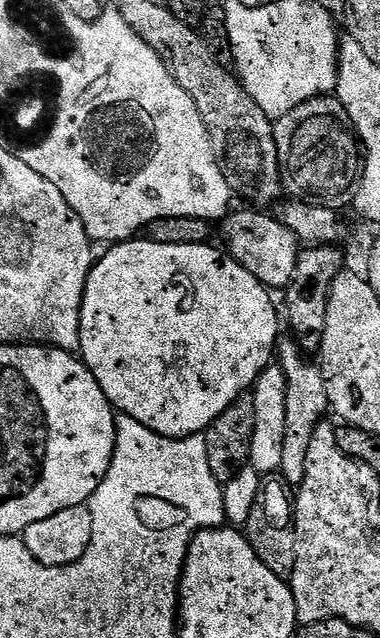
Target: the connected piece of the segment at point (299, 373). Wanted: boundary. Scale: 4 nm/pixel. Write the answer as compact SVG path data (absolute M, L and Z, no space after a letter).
M284 338L277 343L276 358L286 374L286 431L279 473L286 484L296 488L305 477L306 454L314 430L325 419L324 414L329 413L329 395L326 394L323 369L305 356L294 339Z

